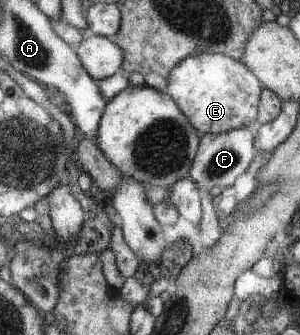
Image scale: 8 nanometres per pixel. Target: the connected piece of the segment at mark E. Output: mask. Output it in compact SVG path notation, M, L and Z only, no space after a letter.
M205 52L187 56L169 74L164 89L181 107L201 137L222 134L257 121L263 82L243 61L225 54Z

